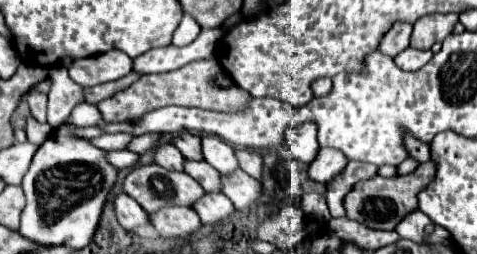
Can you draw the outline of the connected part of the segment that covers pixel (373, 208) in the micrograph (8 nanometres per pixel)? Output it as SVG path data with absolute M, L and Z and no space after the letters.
M427 161L427 163L421 163L413 173L403 175L403 177L385 179L385 177L377 175L373 179L359 181L357 185L353 185L353 189L345 195L345 201L343 201L347 219L363 223L365 227L391 231L403 221L405 215L409 215L411 211L417 209L417 195L419 195L419 191L423 191L423 187L427 187L427 183L433 177L435 177L435 161Z

